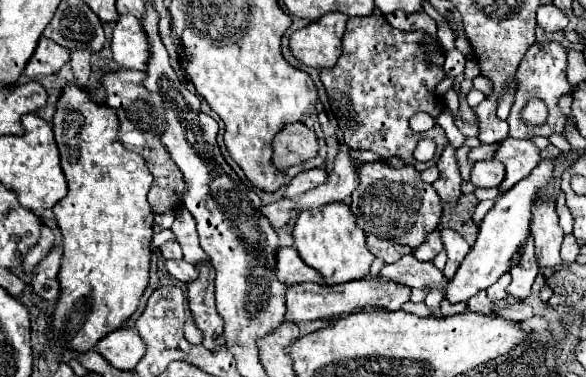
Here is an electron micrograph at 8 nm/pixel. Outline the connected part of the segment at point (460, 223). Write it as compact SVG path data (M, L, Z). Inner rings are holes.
M461 194L455 206L443 202L441 226L449 226L457 230L469 244L473 244L473 236L477 236L477 226L471 222L471 214L479 200L473 194Z

